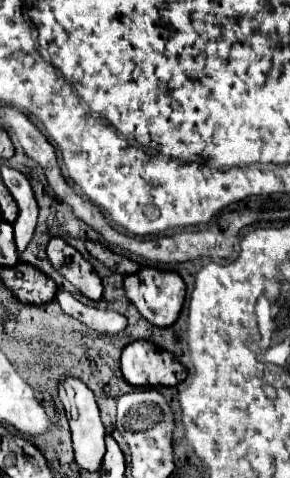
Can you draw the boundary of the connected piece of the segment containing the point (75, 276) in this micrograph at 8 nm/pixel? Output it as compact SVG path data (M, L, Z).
M87 262L87 268L83 268L83 272L65 272L63 274L73 286L77 286L83 296L91 298L91 300L101 300L103 294L103 284L99 274L93 270L91 262Z

